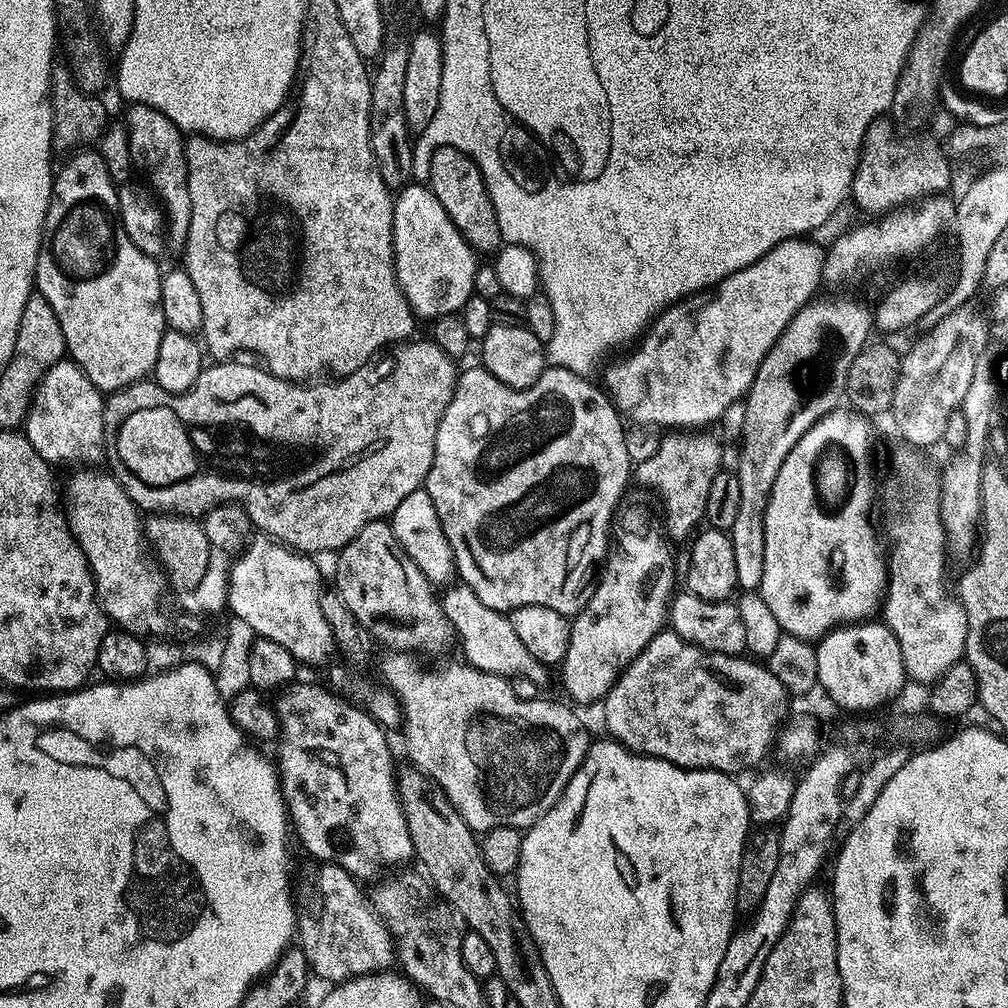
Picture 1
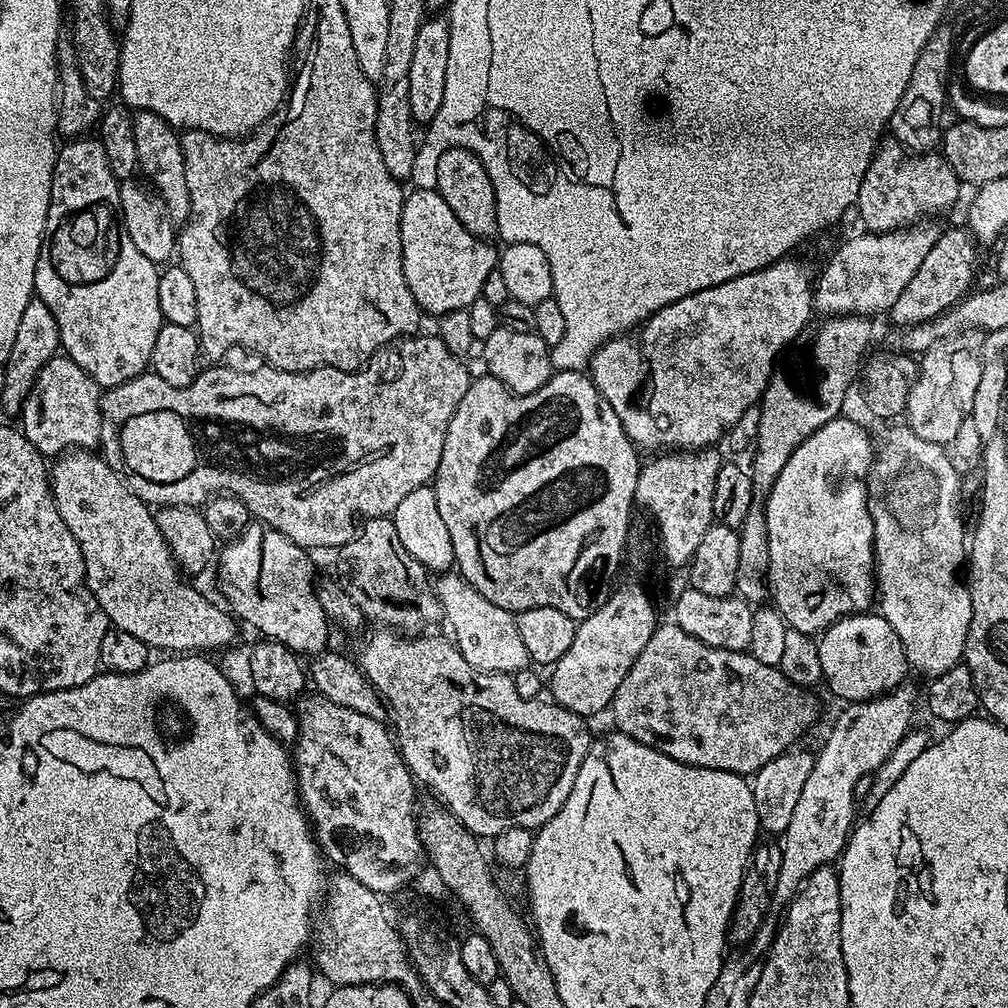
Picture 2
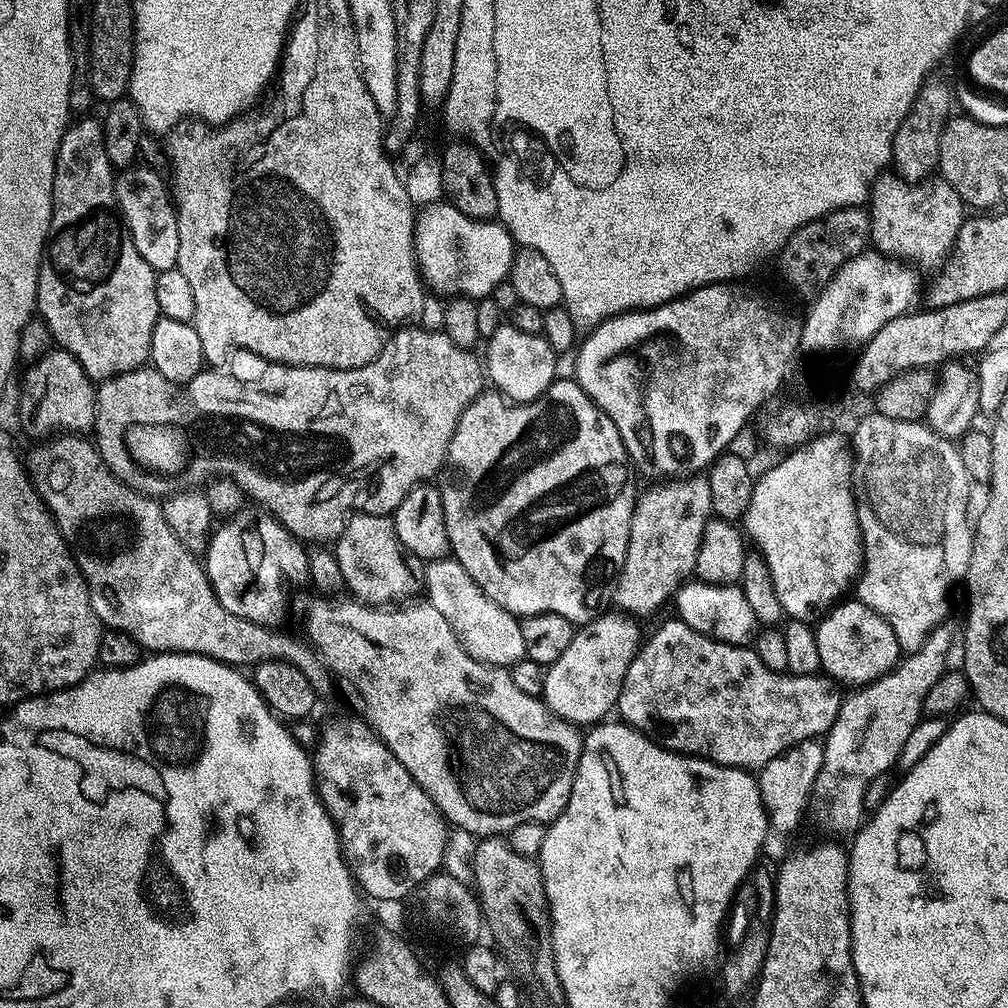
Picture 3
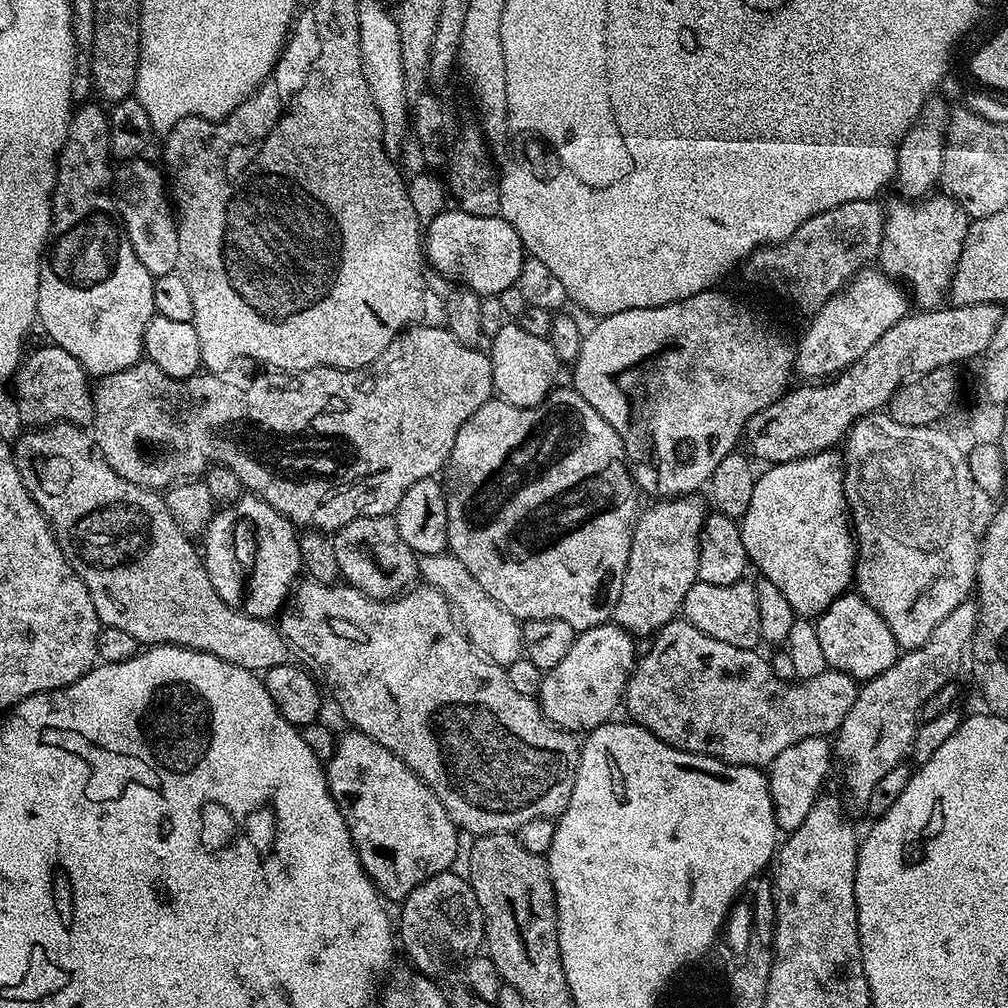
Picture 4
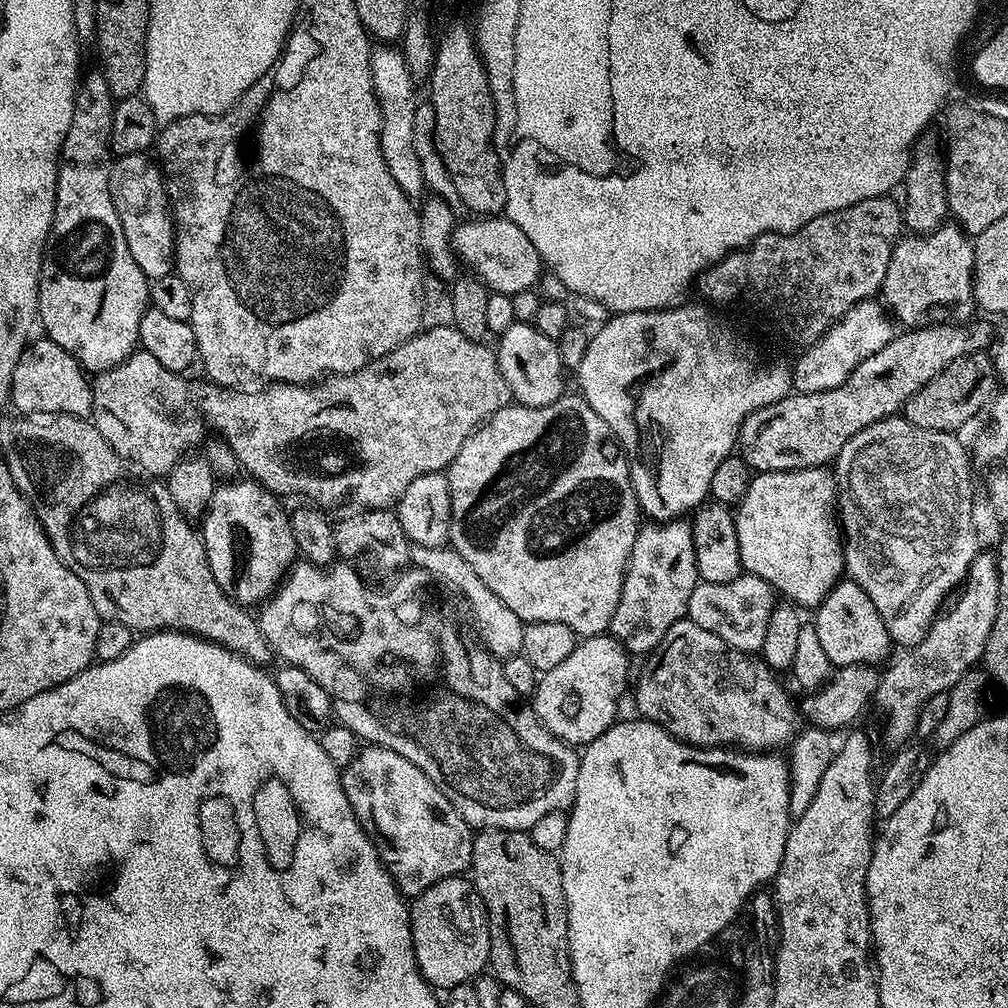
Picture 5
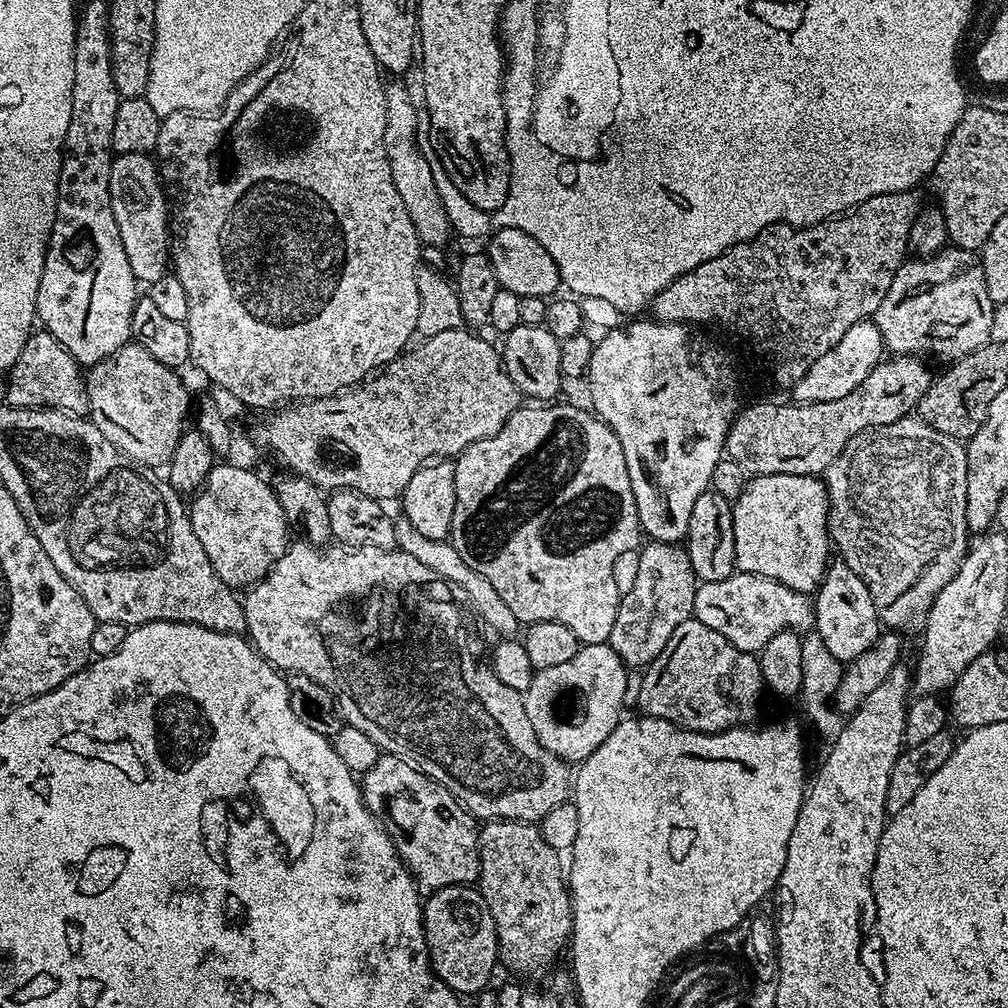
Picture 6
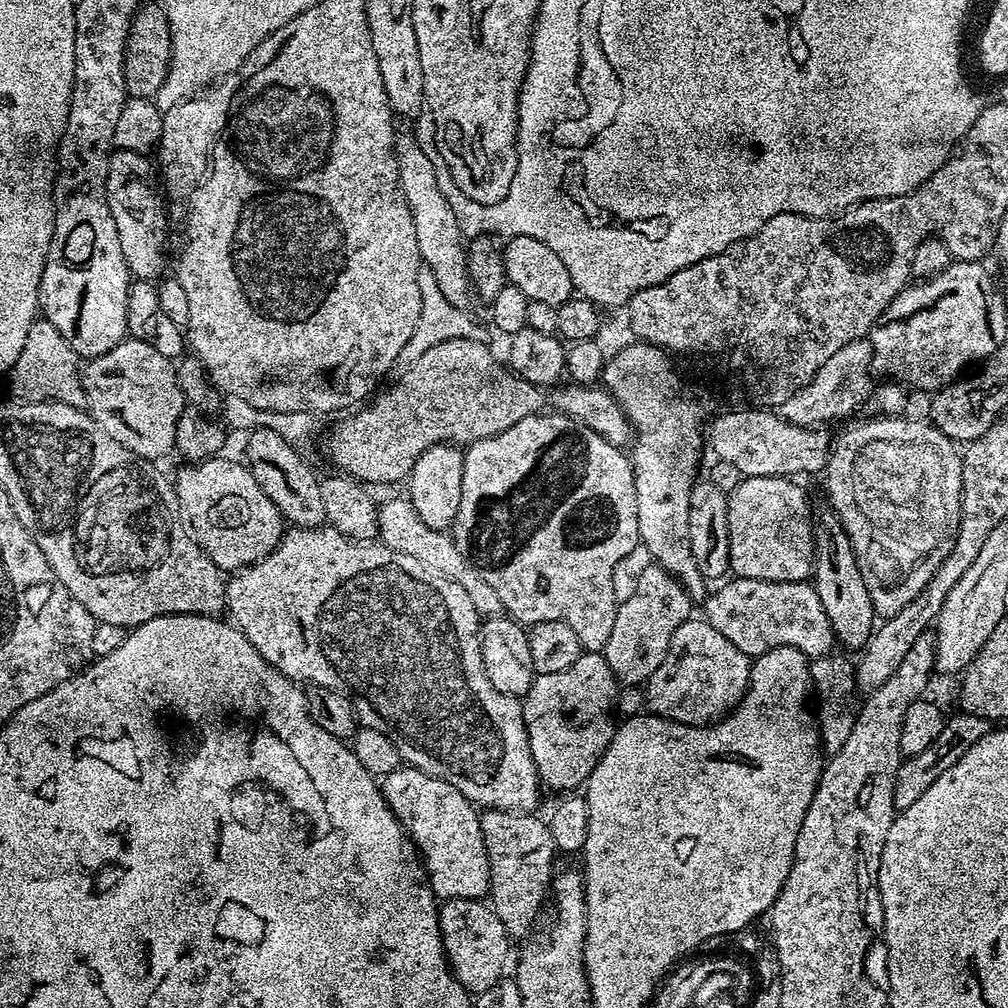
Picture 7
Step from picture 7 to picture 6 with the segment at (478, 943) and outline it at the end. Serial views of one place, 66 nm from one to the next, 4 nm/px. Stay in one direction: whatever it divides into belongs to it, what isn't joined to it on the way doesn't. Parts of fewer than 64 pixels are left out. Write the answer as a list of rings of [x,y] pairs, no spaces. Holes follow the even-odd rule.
[[[463,884],[443,887],[442,890],[431,893],[422,907],[424,937],[427,940],[428,956],[431,958],[431,966],[435,975],[459,996],[467,996],[466,994],[474,996],[485,991],[489,987],[488,982],[495,968],[498,968],[499,952],[493,916],[489,914],[479,889]]]

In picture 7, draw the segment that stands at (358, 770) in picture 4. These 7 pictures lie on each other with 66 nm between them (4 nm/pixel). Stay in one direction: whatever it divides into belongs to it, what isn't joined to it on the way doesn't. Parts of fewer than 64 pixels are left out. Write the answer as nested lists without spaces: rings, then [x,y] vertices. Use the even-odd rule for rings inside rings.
[[[399,766],[383,777],[380,792],[388,804],[388,808],[396,815],[396,821],[404,829],[407,839],[414,845],[426,879],[432,888],[432,895],[437,901],[450,899],[472,899],[483,901],[488,895],[490,882],[490,866],[486,846],[482,838],[480,812],[450,782],[442,782],[430,774],[411,766]]]

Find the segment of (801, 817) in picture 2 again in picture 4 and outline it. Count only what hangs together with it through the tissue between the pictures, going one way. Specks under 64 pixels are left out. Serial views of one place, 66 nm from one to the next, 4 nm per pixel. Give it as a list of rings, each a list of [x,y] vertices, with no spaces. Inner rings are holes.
[[[971,599],[963,600],[938,626],[934,626],[934,634],[926,638],[921,648],[914,648],[897,655],[896,661],[890,666],[890,670],[882,670],[873,680],[863,681],[859,685],[854,706],[850,706],[850,714],[842,722],[839,732],[834,736],[834,756],[844,767],[844,784],[852,795],[852,804],[860,808],[872,796],[876,784],[880,784],[900,763],[904,755],[913,751],[916,743],[916,730],[922,723],[922,713],[926,702],[942,686],[953,683],[956,671],[960,668],[960,659],[965,659],[972,643],[972,636],[976,633],[976,614],[978,608]]]

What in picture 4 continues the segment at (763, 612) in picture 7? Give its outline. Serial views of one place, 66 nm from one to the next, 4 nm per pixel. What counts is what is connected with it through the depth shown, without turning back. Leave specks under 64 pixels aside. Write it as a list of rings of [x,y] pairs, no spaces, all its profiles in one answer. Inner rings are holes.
[[[697,582],[686,594],[682,609],[683,619],[694,625],[702,634],[730,642],[730,646],[755,649],[762,640],[760,597],[755,583],[741,582],[730,586],[710,586]]]

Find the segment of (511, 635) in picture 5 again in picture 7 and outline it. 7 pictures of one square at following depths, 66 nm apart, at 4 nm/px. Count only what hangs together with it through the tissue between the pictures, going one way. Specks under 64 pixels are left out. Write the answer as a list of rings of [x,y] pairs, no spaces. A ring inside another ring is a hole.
[[[407,498],[388,500],[385,504],[381,503],[379,509],[379,543],[386,545],[390,550],[398,550],[398,554],[410,554],[410,558],[418,558],[418,562],[430,566],[430,570],[450,578],[450,582],[458,582],[458,586],[462,586],[462,590],[466,590],[470,602],[474,602],[476,611],[480,613],[481,617],[491,618],[504,612],[498,593],[486,583],[486,578],[482,578],[479,570],[465,558],[462,550],[458,550],[456,541],[447,531],[439,532],[426,526],[426,522],[422,522],[422,518],[418,518],[418,510],[414,510],[411,500]]]

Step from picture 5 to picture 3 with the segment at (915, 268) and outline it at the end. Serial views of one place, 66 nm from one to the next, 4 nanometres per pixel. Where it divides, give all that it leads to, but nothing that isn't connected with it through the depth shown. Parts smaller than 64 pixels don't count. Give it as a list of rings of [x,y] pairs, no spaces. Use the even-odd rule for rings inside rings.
[[[892,170],[877,176],[872,183],[866,211],[871,247],[893,258],[905,258],[914,262],[943,261],[951,251],[958,230],[966,219],[963,198],[943,178],[913,182]]]

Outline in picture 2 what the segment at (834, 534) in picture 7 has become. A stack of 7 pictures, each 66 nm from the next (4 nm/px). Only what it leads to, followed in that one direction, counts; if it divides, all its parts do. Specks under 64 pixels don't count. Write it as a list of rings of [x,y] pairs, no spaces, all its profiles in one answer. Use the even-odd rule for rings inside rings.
[[[853,614],[843,616],[831,624],[819,637],[821,654],[821,670],[823,683],[844,702],[873,700],[875,696],[883,696],[905,683],[904,675],[910,672],[908,659],[902,650],[902,642],[898,634],[894,634],[894,626],[886,622],[879,614]]]

